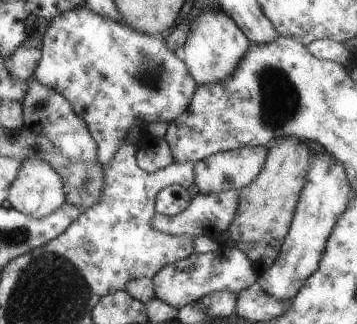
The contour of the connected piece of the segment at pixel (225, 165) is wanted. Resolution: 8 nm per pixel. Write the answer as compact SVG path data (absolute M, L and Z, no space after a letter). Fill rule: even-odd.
M243 146L218 152L194 166L196 187L200 194L239 190L248 185L264 167L269 146Z

